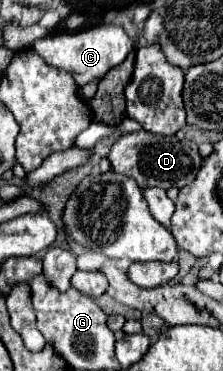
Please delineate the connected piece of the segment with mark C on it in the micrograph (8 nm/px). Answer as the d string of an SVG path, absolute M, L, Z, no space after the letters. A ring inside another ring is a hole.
M101 24L85 30L63 32L60 35L48 35L48 37L36 39L32 49L50 67L56 67L56 69L72 75L76 85L82 87L92 79L102 79L112 67L120 65L132 49L132 39L128 39L124 29L118 25Z

